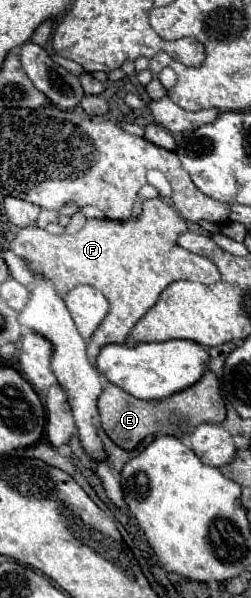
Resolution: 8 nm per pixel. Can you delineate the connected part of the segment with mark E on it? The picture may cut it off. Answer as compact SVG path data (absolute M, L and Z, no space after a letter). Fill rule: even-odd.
M207 370L203 378L193 384L187 390L181 390L169 398L163 400L139 400L121 390L119 386L107 386L99 396L99 416L101 426L107 432L107 436L123 450L131 452L139 446L139 442L145 436L159 436L159 434L171 434L177 438L183 438L195 430L201 422L223 422L225 420L225 402L221 398L219 382L211 372Z

